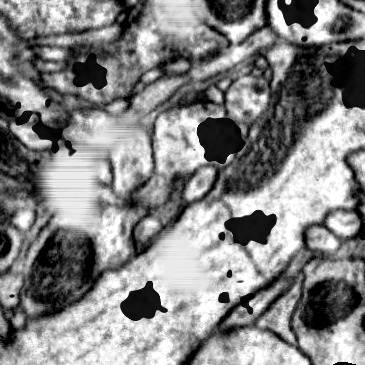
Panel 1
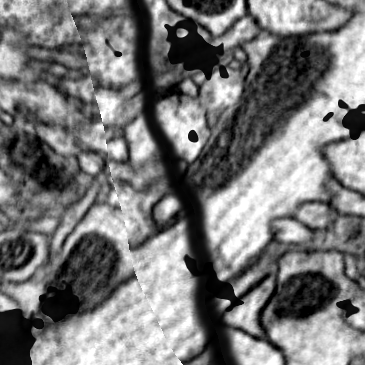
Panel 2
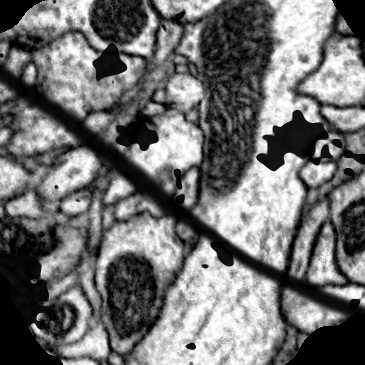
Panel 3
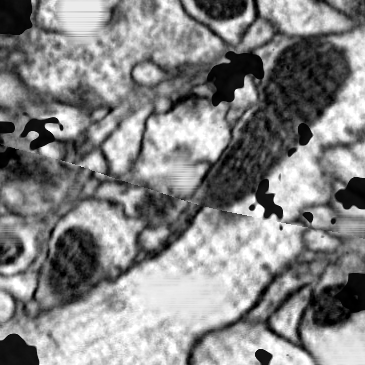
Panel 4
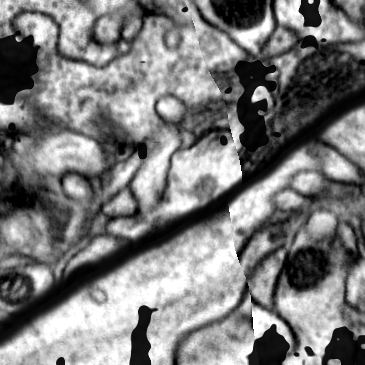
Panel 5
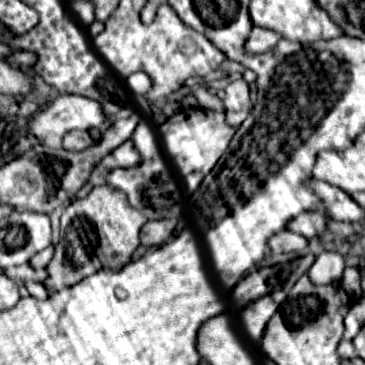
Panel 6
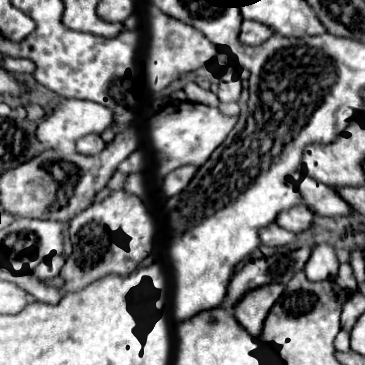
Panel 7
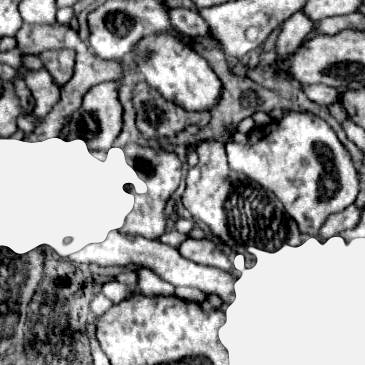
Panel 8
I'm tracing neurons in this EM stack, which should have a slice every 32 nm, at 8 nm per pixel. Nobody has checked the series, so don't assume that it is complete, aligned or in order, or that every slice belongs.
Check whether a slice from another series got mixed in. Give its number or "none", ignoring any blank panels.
8

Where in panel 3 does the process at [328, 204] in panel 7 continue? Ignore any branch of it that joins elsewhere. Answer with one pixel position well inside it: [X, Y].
[348, 120]

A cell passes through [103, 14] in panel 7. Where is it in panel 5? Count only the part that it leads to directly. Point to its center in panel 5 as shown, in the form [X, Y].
[108, 30]

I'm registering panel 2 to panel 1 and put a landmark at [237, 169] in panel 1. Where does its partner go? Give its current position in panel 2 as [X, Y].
[204, 164]

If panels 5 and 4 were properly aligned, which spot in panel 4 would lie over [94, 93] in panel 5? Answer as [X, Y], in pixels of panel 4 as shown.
[72, 62]

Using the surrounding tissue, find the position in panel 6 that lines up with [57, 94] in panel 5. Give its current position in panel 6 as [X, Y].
[63, 60]

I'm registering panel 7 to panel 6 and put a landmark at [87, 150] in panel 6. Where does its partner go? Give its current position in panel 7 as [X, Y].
[103, 156]

